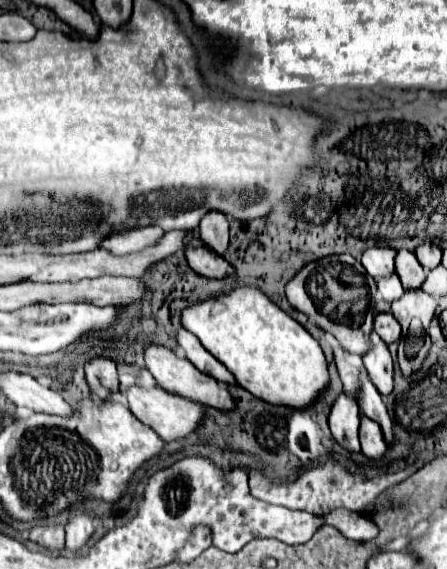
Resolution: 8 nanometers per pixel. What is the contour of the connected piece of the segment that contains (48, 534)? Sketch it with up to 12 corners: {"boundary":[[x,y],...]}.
{"boundary":[[35,526],[29,540],[47,548],[63,550],[63,526]]}

